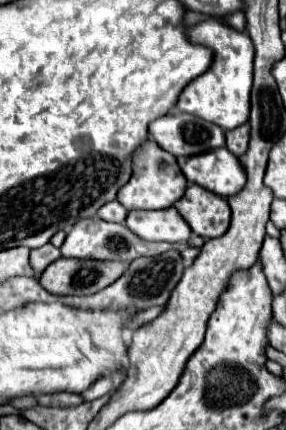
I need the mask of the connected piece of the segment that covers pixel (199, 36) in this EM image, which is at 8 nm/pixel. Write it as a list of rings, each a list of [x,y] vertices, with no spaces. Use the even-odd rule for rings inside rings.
[[[207,18],[191,28],[187,28],[187,38],[193,44],[203,44],[211,48],[213,62],[207,72],[203,72],[199,78],[191,80],[181,96],[177,98],[175,108],[179,112],[187,112],[193,116],[199,116],[207,122],[217,124],[223,130],[233,130],[247,122],[249,118],[249,94],[251,94],[251,82],[253,82],[253,42],[245,32],[237,32],[225,24],[221,24],[217,18]]]

